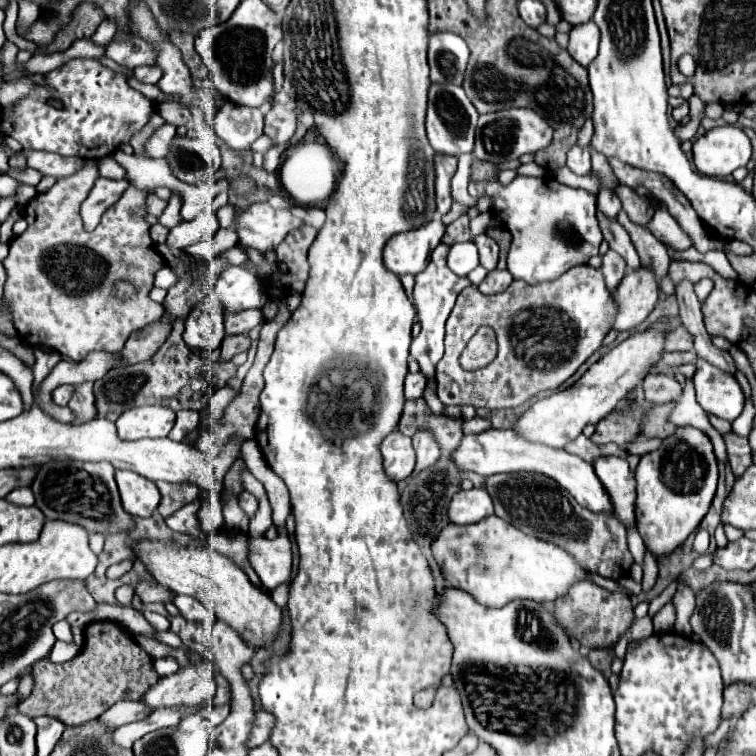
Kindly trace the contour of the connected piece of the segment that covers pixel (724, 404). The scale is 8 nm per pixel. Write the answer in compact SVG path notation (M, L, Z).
M698 360L694 388L696 400L704 412L712 412L728 422L734 422L740 416L744 406L744 392L732 374L714 368L706 360Z

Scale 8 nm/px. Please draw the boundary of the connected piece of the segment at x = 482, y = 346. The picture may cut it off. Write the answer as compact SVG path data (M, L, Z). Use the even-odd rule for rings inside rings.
M478 328L476 336L464 348L459 362L464 370L476 370L486 366L496 356L498 344L492 328Z

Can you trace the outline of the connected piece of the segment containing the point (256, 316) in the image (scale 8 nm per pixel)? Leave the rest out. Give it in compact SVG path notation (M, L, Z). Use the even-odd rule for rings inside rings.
M260 308L254 310L244 310L238 314L226 314L224 316L224 326L226 326L226 336L236 336L236 334L246 334L254 326L258 326L264 320L264 314Z

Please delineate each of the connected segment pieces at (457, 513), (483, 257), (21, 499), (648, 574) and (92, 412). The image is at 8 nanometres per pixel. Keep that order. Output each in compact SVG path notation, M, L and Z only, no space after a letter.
M472 488L468 492L460 490L458 494L454 494L448 512L450 522L454 524L474 524L494 514L494 506L484 488Z
M480 234L474 238L474 244L478 246L478 252L480 252L480 264L490 272L490 270L496 270L496 262L498 262L498 244L486 236L486 234Z
M16 488L6 496L6 500L16 506L34 506L34 494L30 488Z
M646 550L646 556L644 556L644 562L642 562L642 570L644 570L644 578L642 578L642 590L650 590L656 582L656 576L658 576L658 566L656 566L656 558Z
M76 384L72 398L68 402L68 406L74 410L74 414L78 416L76 422L88 422L96 416L96 408L94 408L94 394L92 394L92 384Z

